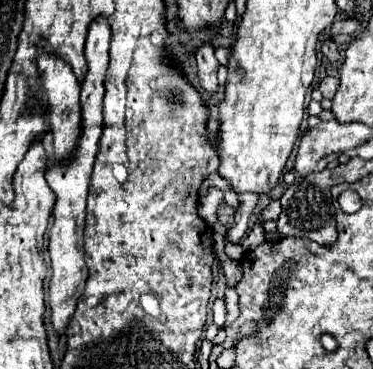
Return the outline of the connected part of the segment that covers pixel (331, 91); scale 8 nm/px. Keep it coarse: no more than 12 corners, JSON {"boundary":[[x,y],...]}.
{"boundary":[[326,76],[319,83],[324,98],[332,100],[339,79]]}

